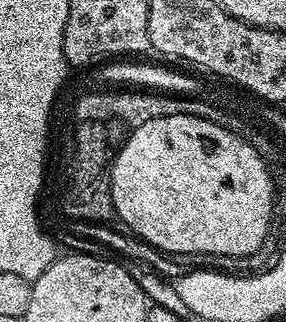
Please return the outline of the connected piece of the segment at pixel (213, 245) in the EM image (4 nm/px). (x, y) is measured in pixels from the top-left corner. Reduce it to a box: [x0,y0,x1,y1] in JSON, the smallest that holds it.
[110,115,268,256]

